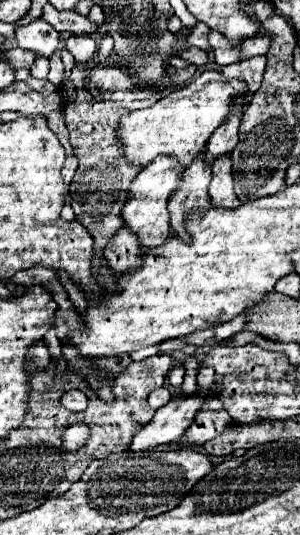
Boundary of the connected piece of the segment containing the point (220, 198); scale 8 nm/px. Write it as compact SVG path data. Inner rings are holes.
M221 154L213 162L213 180L209 184L209 196L213 206L221 208L237 208L241 200L237 200L233 190L233 164L231 154Z

